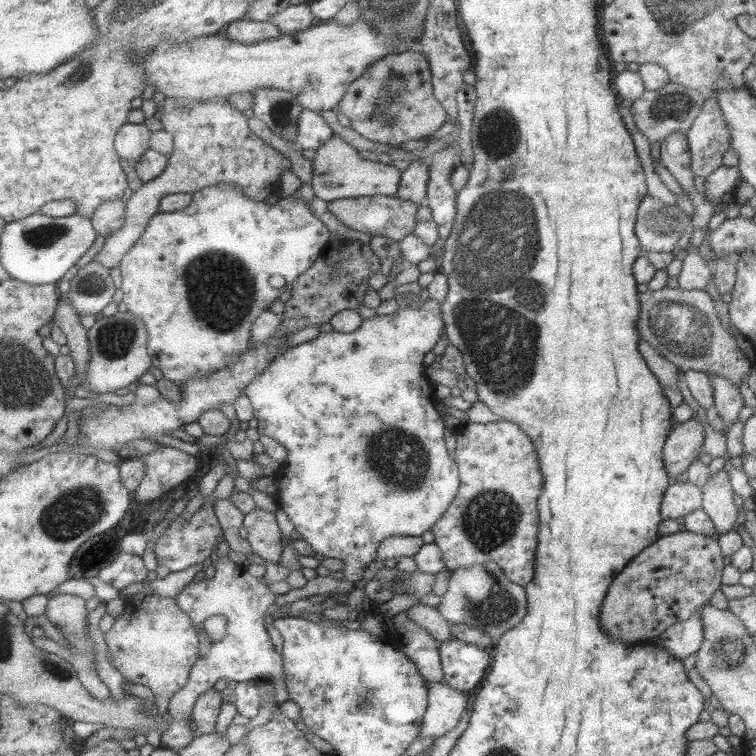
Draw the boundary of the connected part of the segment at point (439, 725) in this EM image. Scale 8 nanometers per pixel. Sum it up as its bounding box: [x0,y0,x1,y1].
[420,681,468,738]

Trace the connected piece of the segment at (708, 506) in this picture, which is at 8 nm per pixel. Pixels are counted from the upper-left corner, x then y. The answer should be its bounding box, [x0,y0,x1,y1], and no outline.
[701,469,738,535]

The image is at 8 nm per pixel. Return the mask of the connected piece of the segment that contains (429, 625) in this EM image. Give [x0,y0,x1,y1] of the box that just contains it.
[407,603,454,642]

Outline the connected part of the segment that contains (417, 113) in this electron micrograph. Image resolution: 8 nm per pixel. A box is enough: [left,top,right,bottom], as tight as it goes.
[340,48,451,145]

